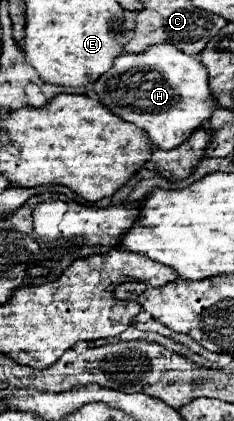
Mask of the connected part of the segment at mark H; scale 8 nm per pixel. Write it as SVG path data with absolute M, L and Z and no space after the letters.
M156 44L140 54L118 56L114 60L114 66L94 82L94 94L116 116L142 128L154 146L162 150L170 150L170 148L176 148L176 144L182 144L184 140L188 140L192 130L200 128L202 122L208 120L212 110L216 108L216 102L210 94L206 80L208 80L208 74L196 56L188 56L172 44Z

